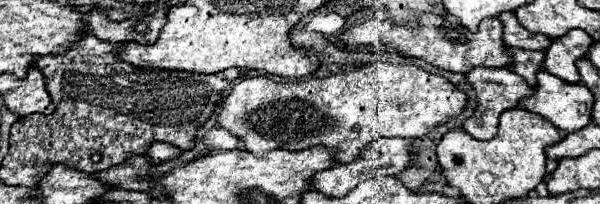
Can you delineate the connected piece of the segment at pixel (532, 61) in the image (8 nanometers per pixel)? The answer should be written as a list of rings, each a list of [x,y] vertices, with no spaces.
[[[507,48],[507,52],[513,56],[513,62],[509,64],[509,68],[523,76],[527,80],[529,86],[535,86],[535,74],[541,70],[541,64],[545,60],[543,52],[531,52],[531,50],[519,50],[519,48]]]

